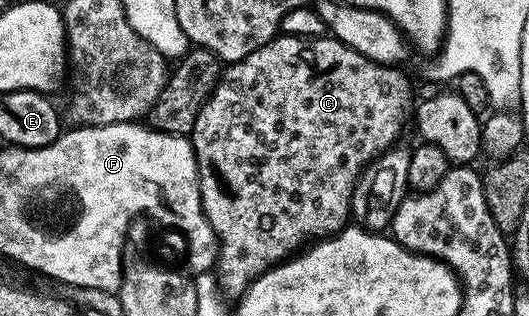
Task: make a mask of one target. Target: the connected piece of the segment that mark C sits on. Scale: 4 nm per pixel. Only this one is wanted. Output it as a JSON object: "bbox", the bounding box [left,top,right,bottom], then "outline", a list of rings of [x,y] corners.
{"bbox":[189,35,412,299],"outline":[[[329,35],[322,37],[273,37],[264,47],[254,49],[243,61],[229,62],[223,68],[218,85],[212,95],[204,103],[200,115],[196,115],[194,129],[189,139],[194,145],[194,153],[198,156],[198,182],[200,183],[200,199],[204,207],[204,215],[218,237],[218,264],[216,276],[223,294],[230,299],[241,298],[242,294],[262,273],[267,273],[274,265],[295,256],[303,247],[347,228],[350,216],[350,200],[352,191],[358,182],[362,170],[386,152],[395,144],[394,141],[406,129],[406,121],[412,117],[412,101],[410,105],[410,81],[401,72],[401,68],[393,65],[381,65],[364,55],[360,51],[352,51],[342,41]]]}

